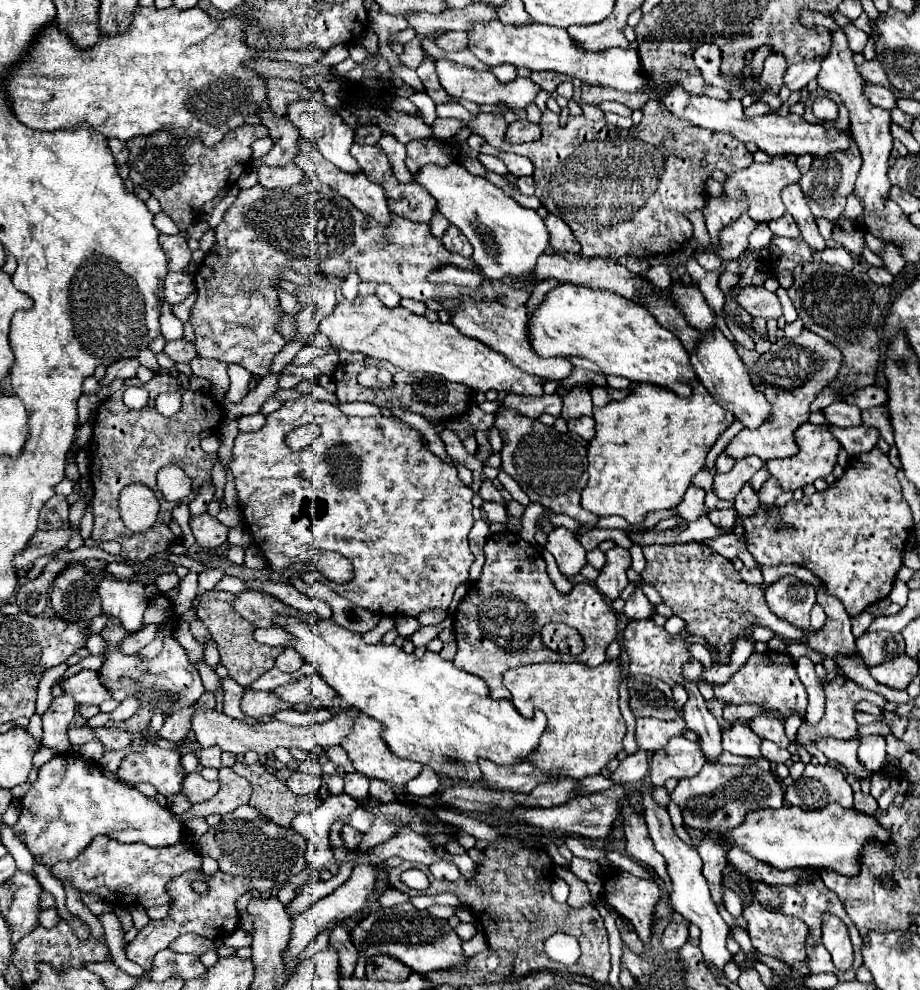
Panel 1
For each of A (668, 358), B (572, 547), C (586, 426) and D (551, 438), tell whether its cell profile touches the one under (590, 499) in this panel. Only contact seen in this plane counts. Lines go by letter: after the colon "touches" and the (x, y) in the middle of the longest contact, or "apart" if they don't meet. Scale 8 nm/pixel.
A: touches (669, 388)
B: apart
C: touches (594, 427)
D: touches (585, 487)

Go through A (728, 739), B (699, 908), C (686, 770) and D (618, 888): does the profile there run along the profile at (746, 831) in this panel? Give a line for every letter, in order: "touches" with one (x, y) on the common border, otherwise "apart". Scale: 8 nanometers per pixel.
A: apart
B: apart
C: apart
D: apart

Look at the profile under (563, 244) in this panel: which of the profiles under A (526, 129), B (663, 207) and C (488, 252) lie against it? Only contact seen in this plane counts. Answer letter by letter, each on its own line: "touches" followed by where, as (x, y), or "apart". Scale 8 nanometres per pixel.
A: apart
B: touches (569, 227)
C: touches (548, 232)

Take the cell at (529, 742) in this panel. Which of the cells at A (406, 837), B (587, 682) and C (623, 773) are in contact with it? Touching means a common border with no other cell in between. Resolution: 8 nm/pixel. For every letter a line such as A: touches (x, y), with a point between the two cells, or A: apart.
A: apart
B: touches (531, 718)
C: apart

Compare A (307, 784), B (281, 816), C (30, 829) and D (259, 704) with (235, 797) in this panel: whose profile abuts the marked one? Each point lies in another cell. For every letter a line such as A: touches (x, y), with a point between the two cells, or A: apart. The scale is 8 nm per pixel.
A: apart
B: touches (247, 781)
C: touches (179, 820)
D: apart

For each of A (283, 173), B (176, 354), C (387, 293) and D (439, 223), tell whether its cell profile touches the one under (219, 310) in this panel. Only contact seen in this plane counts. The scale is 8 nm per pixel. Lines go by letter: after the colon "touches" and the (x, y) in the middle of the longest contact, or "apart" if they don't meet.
A: touches (276, 187)
B: touches (196, 349)
C: touches (391, 287)
D: touches (432, 233)

